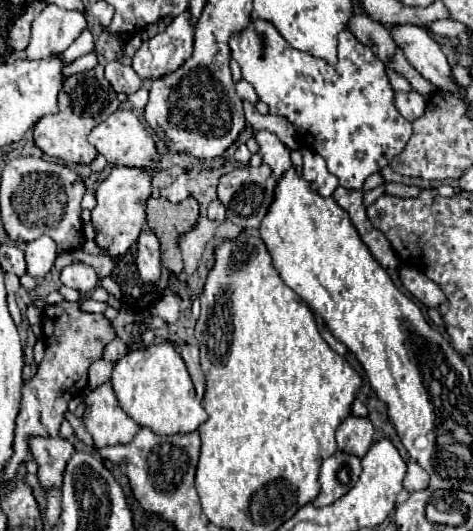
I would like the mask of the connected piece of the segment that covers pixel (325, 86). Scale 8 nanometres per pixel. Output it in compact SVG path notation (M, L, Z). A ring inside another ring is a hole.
M253 19L243 33L233 35L229 45L233 59L241 65L243 79L249 81L255 87L257 97L269 105L269 113L283 115L293 123L299 145L321 153L327 169L339 177L339 185L347 189L361 189L369 175L387 167L391 159L407 145L411 137L411 123L403 119L395 107L395 93L385 71L387 67L367 45L359 43L351 31L343 31L339 35L337 65L329 65L323 59L293 49L269 21L261 19Z

